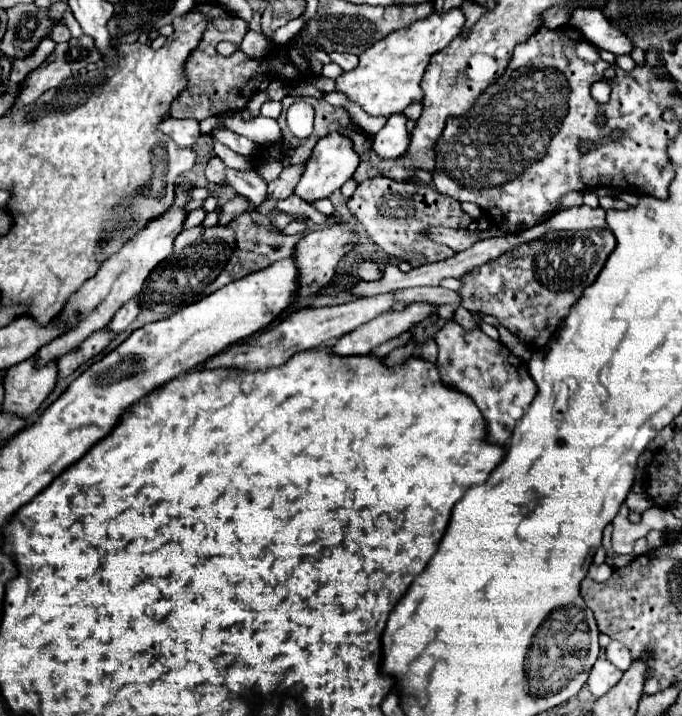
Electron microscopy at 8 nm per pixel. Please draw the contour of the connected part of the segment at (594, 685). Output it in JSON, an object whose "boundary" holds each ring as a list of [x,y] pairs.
{"boundary":[[[599,659],[593,669],[591,669],[591,675],[589,675],[589,691],[595,695],[595,697],[603,697],[611,687],[617,685],[617,681],[621,679],[623,671],[613,667],[607,659]]]}

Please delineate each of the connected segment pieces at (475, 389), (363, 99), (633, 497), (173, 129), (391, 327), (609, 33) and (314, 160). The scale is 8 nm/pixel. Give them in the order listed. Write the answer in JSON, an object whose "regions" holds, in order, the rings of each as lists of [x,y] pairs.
{"regions":[[[[455,321],[443,325],[443,329],[435,335],[435,343],[439,347],[437,369],[441,381],[473,399],[473,403],[485,417],[485,441],[503,447],[509,441],[517,419],[527,411],[537,393],[535,381],[529,377],[527,363],[515,357],[503,343],[487,337],[481,329],[463,331],[463,327]]],[[[451,9],[445,15],[431,13],[427,19],[417,21],[401,31],[393,31],[365,53],[359,55],[359,65],[353,71],[345,71],[339,79],[335,79],[335,89],[345,93],[345,97],[353,103],[359,103],[361,109],[369,115],[389,117],[393,113],[403,111],[411,101],[421,101],[421,79],[425,67],[433,53],[441,51],[451,39],[455,39],[461,31],[461,11]]],[[[633,491],[627,495],[625,503],[627,503],[629,511],[635,511],[635,513],[643,513],[647,507],[651,507],[651,501],[649,501],[647,495],[643,495],[643,493],[633,493]]],[[[163,119],[159,123],[159,131],[165,133],[167,137],[171,137],[179,147],[191,147],[201,131],[199,131],[199,123],[195,119]]],[[[413,303],[407,305],[403,311],[387,311],[381,313],[377,319],[357,327],[349,335],[343,335],[333,345],[333,353],[337,355],[367,355],[373,347],[381,345],[383,341],[405,333],[411,325],[417,325],[427,315],[431,315],[433,305],[429,303]]],[[[579,7],[571,13],[567,25],[579,29],[587,41],[615,55],[627,55],[633,49],[633,41],[627,35],[623,35],[619,29],[611,27],[611,23],[605,19],[601,9]]],[[[331,133],[323,139],[317,141],[317,145],[313,147],[313,153],[311,157],[305,161],[305,171],[295,187],[295,195],[301,197],[303,201],[307,203],[313,203],[313,201],[319,201],[319,199],[325,199],[329,197],[333,191],[337,191],[347,179],[351,179],[351,175],[355,173],[359,165],[359,157],[357,153],[353,151],[353,145],[347,137],[339,135],[339,133]]]]}

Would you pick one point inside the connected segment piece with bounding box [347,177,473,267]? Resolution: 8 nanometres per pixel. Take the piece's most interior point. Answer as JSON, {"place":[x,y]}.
{"place":[394,214]}

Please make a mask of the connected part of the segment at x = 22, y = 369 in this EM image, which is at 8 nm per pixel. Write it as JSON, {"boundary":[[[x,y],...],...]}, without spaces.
{"boundary":[[[33,359],[9,367],[3,379],[5,387],[3,411],[9,411],[9,415],[31,417],[45,401],[45,397],[53,391],[55,381],[57,381],[55,361],[47,363],[41,369],[33,367]]]}

